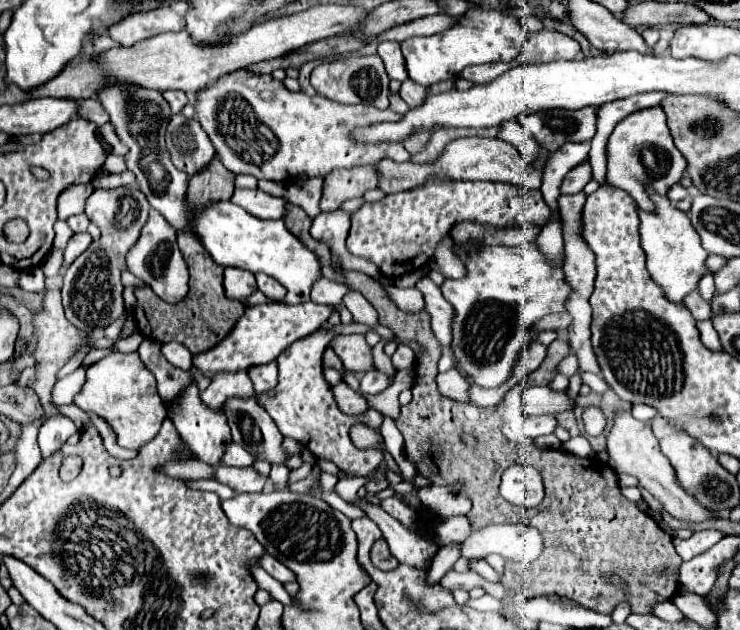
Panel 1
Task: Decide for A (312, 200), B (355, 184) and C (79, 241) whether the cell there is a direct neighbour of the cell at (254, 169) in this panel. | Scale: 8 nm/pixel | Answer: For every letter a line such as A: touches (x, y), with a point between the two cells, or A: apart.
A: touches (276, 181)
B: touches (347, 167)
C: apart

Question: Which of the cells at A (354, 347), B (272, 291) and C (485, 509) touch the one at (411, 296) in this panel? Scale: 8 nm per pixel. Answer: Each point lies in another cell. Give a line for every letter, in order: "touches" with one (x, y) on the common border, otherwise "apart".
A: apart
B: apart
C: touches (398, 306)

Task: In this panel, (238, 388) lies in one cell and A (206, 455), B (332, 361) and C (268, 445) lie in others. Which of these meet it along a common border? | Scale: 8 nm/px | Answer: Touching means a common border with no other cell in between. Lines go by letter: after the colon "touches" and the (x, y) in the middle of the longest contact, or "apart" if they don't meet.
A: touches (207, 405)
B: apart
C: touches (235, 396)

